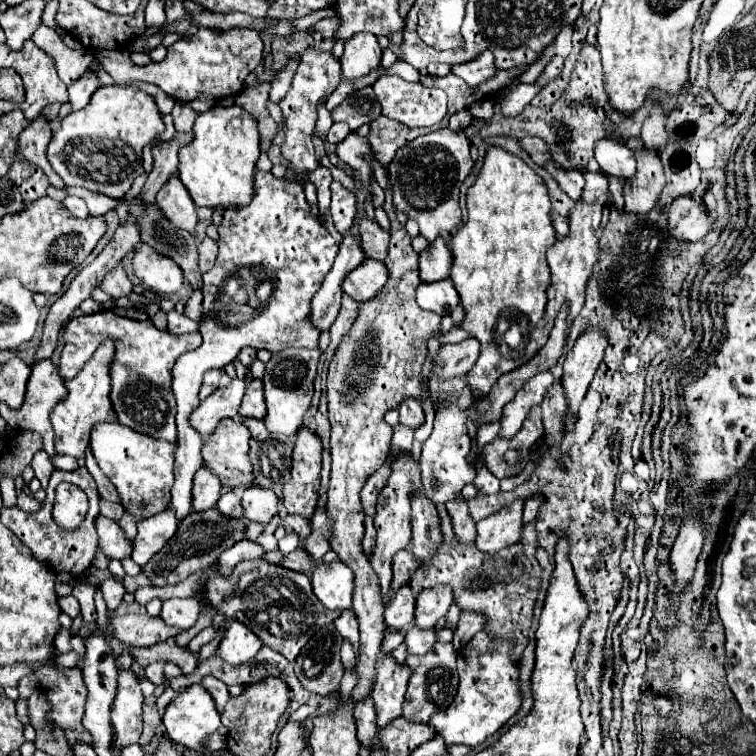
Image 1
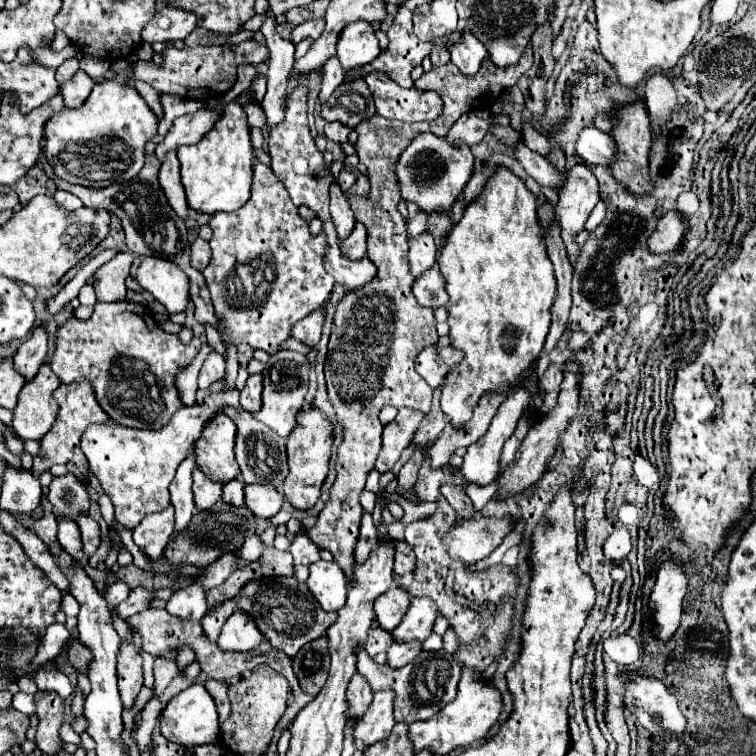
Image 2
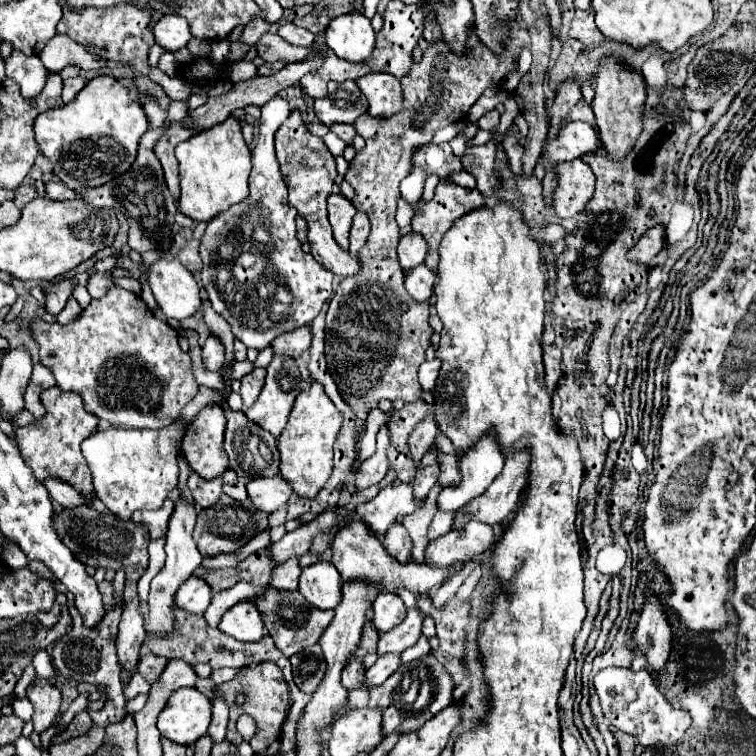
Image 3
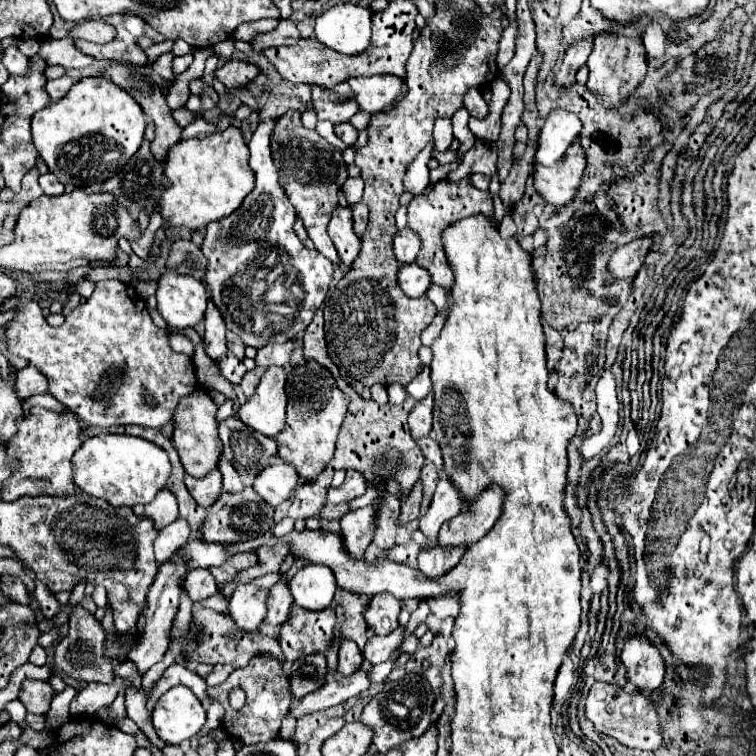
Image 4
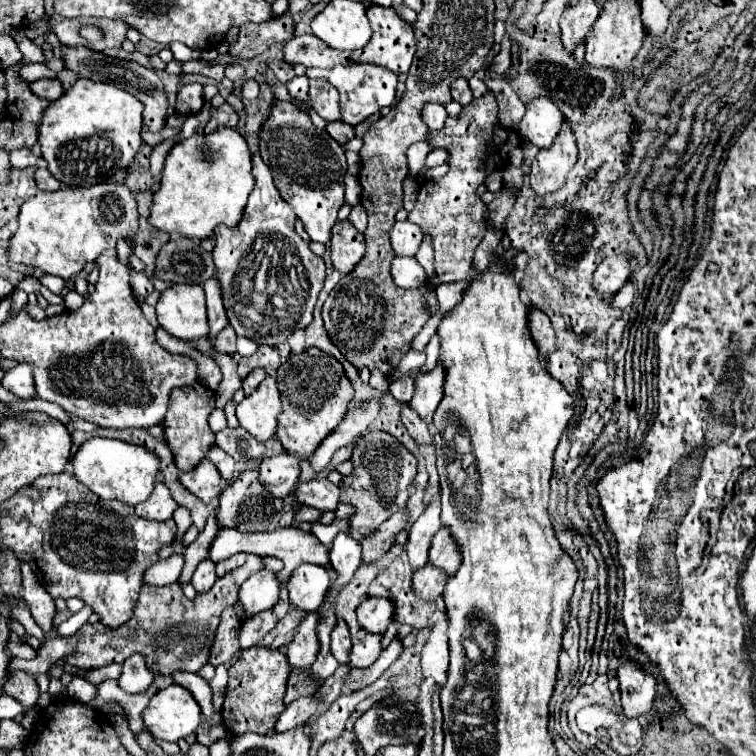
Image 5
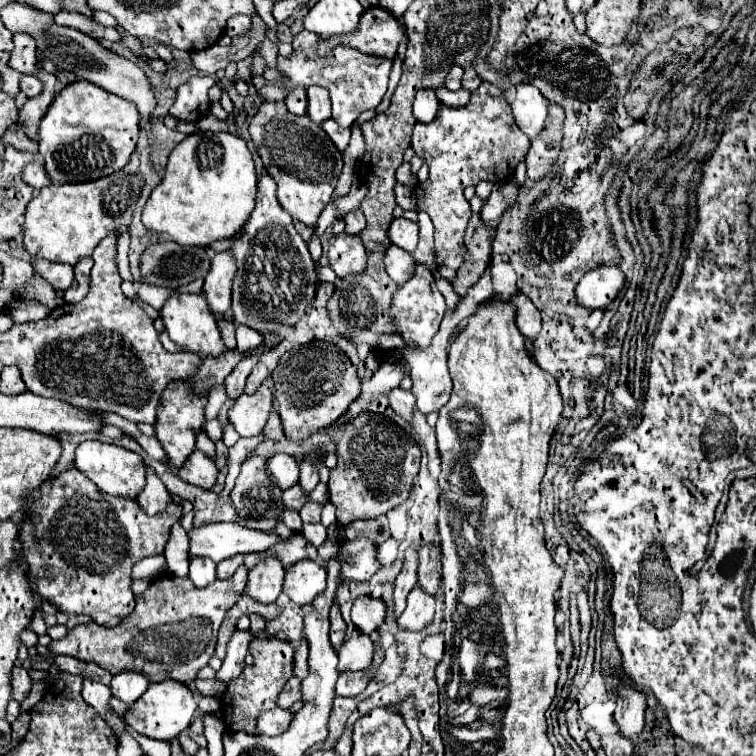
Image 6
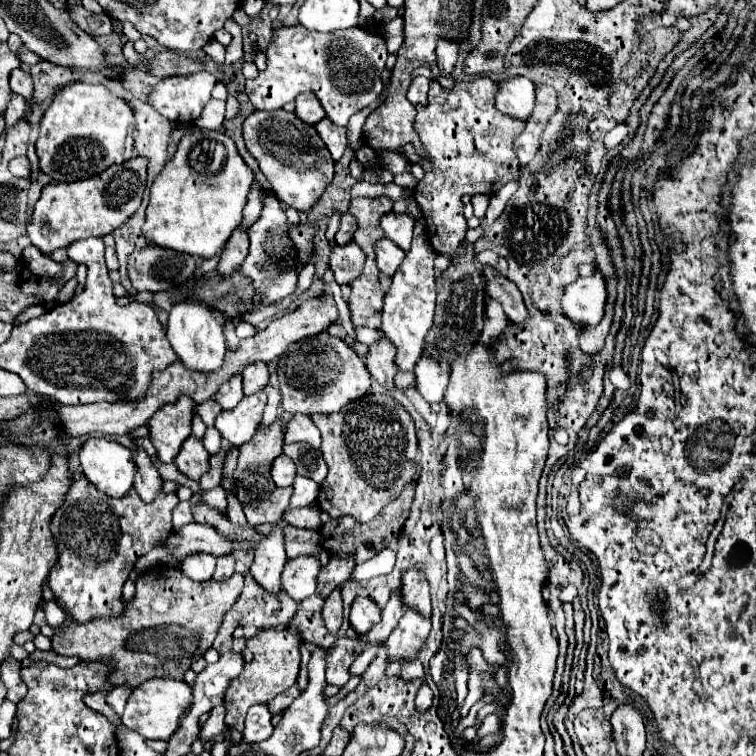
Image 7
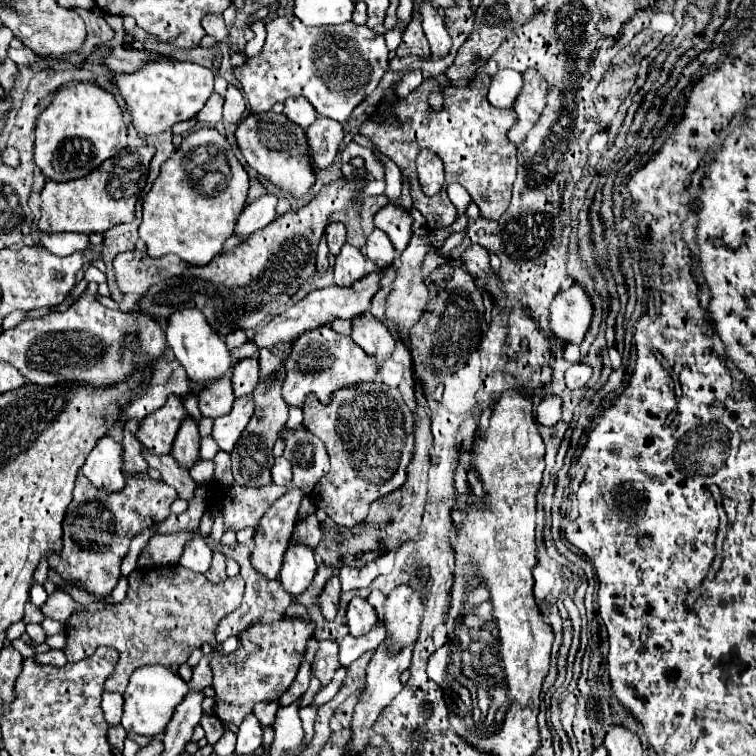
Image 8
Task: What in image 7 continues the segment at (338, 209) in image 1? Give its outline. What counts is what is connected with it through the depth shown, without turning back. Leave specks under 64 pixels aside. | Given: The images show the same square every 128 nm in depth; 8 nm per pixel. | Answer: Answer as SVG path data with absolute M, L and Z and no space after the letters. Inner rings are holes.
M348 242L346 246L336 246L330 256L330 270L336 276L338 284L350 284L356 280L364 266L364 252L356 242Z

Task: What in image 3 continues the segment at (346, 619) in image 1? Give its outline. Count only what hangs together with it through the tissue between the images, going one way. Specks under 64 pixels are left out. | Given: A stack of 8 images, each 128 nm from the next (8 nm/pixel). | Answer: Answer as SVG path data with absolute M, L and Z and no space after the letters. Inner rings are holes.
M430 654L412 660L400 666L380 688L370 688L370 702L368 708L382 710L382 734L390 736L392 732L406 734L418 730L426 720L434 718L440 710L450 706L452 702L452 680L446 668L432 658Z

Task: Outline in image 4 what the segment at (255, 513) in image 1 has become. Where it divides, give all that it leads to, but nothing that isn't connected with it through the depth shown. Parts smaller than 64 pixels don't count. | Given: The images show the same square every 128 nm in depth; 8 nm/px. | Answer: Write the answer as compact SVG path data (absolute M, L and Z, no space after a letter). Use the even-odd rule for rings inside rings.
M278 462L272 464L268 468L264 468L256 480L254 480L254 488L256 492L272 506L282 504L284 500L288 500L288 496L292 494L292 490L298 484L298 472L292 464L286 462Z

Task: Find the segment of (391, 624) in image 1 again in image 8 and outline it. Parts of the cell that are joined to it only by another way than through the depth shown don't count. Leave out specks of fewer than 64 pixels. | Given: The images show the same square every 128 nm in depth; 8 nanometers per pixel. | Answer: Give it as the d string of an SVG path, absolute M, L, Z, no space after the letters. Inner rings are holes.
M352 598L346 608L346 626L352 636L366 634L378 622L376 610L364 598Z

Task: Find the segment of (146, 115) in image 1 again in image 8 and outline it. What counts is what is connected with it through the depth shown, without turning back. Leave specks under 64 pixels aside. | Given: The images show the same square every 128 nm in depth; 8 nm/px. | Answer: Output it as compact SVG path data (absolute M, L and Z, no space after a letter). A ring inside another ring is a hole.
M80 82L66 86L56 92L52 104L38 116L36 122L36 142L34 142L34 162L40 166L42 174L48 180L66 182L74 178L82 178L96 170L106 158L118 154L122 148L126 148L126 122L122 118L122 108L116 102L116 98L106 92L104 88L98 88L90 82Z

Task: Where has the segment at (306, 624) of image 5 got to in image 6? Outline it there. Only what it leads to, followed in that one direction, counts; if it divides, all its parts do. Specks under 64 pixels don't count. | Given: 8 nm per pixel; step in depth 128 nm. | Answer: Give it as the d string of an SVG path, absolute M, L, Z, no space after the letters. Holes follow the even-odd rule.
M302 640L296 656L294 656L294 676L298 678L306 678L308 676L308 642Z

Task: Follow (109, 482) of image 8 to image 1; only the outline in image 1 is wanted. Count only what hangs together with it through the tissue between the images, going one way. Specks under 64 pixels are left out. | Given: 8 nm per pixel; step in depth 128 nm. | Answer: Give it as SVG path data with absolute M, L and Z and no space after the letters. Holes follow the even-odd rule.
M234 378L234 380L230 380L230 384L226 388L218 388L216 392L212 392L188 416L188 422L192 424L192 428L206 440L220 420L238 416L244 388L246 388L246 384L238 378ZM120 422L94 424L90 432L90 450L104 476L116 486L120 504L136 520L150 518L170 506L170 488L174 484L174 454L178 444L140 434Z

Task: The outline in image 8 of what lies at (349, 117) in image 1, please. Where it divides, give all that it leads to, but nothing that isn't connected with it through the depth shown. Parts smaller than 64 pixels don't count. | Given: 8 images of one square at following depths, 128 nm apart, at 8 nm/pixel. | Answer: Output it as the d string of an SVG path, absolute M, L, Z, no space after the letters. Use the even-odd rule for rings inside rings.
M300 96L300 98L288 98L284 100L284 116L298 124L300 128L308 128L312 120L316 120L316 112L310 108L310 104Z

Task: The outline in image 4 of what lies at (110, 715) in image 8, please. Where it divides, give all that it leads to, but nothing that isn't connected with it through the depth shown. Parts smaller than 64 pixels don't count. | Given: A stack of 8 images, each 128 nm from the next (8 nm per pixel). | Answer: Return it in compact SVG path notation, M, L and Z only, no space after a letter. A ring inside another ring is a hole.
M174 554L168 562L160 564L160 570L156 574L156 580L154 584L150 586L150 592L148 592L148 608L144 608L142 612L142 618L140 618L140 624L138 624L138 630L144 632L144 636L140 636L140 640L132 646L132 650L128 652L128 660L134 662L136 666L136 672L142 676L148 672L148 668L156 662L162 660L164 652L168 650L168 634L170 634L170 628L172 628L172 622L174 622L174 616L178 612L178 598L180 598L180 578L186 574L186 564L184 564L184 558L180 554Z

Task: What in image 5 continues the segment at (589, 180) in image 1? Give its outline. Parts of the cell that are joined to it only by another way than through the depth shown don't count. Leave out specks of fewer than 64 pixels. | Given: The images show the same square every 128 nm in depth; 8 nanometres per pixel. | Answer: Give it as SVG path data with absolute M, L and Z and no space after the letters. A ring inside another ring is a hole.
M564 120L554 144L550 148L542 148L532 160L532 170L528 174L532 190L540 196L558 190L564 184L566 174L576 164L576 158L576 140L570 130L570 124Z

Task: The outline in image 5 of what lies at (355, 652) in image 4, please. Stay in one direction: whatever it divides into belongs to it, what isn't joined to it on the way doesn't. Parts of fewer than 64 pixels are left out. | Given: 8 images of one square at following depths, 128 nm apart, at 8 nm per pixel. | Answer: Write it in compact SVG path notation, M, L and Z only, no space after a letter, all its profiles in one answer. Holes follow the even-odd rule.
M342 618L336 620L336 626L330 634L330 650L336 656L336 660L340 660L340 664L348 662L348 648L352 648L352 640L350 640L350 632L348 626Z

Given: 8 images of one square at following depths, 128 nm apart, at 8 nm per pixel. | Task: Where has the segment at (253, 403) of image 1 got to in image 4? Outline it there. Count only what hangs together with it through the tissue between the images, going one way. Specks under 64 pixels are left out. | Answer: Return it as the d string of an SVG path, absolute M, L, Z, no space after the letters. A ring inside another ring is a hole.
M254 368L254 370L250 370L250 372L244 374L240 386L242 386L246 398L252 398L252 392L256 390L256 386L258 386L258 382L260 382L260 378L262 378L264 372L266 372L266 368Z

